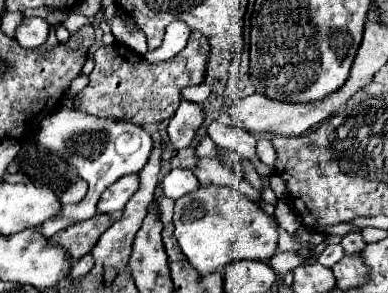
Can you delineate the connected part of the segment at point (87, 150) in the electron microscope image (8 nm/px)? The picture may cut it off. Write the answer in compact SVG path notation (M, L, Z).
M79 109L53 111L49 117L45 117L41 121L41 127L39 127L35 139L39 145L47 147L51 153L57 153L65 163L75 167L79 177L89 183L89 191L81 203L63 205L63 211L59 217L53 217L53 219L49 219L49 223L43 223L41 233L45 237L55 235L69 223L85 221L85 219L93 217L97 213L95 205L99 201L101 191L105 191L119 177L141 171L141 167L147 163L149 151L151 151L151 135L143 127L133 125L129 121L113 119L113 117L89 115Z

